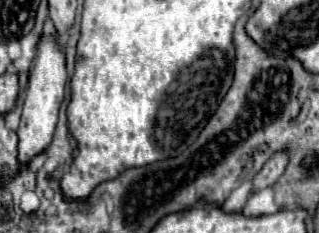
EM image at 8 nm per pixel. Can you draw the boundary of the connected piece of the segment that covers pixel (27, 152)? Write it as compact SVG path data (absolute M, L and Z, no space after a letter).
M50 35L46 41L38 43L34 67L30 71L30 83L26 89L26 99L22 107L22 119L18 127L18 161L22 165L30 163L36 155L44 153L52 141L54 127L58 121L58 109L64 99L64 85L66 85L66 59L60 51L60 43L56 35Z

